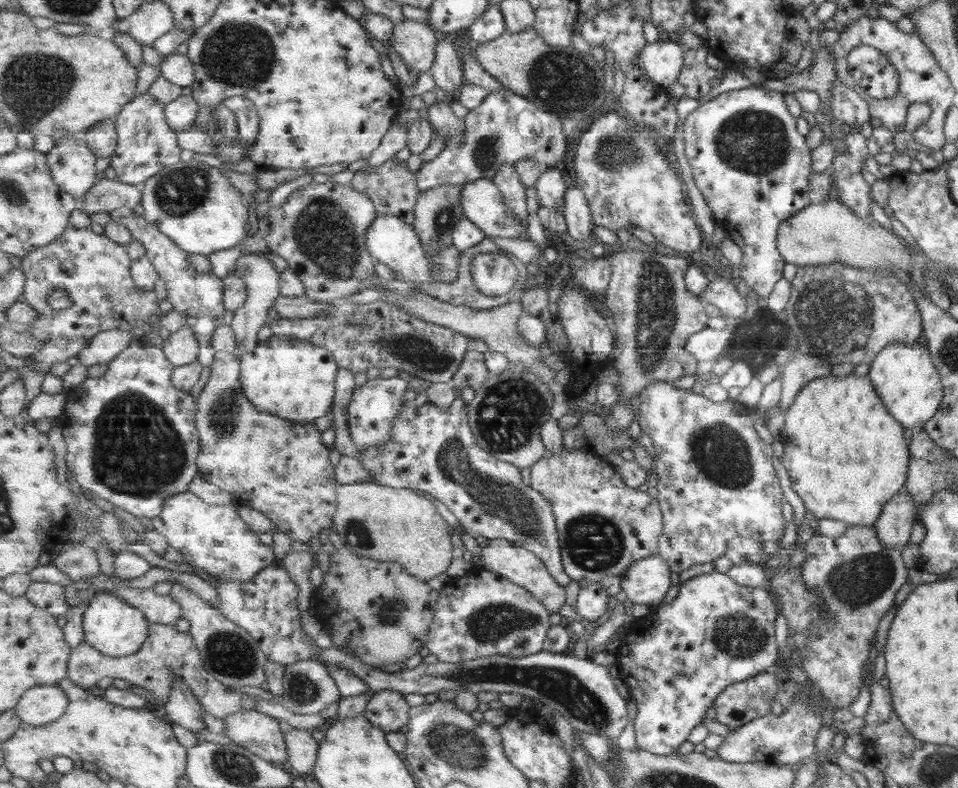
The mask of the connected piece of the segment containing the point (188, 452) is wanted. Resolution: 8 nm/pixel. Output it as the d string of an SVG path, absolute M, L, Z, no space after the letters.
M133 342L110 362L104 375L87 377L78 388L65 390L67 406L60 417L67 448L66 466L76 482L132 515L151 520L159 518L169 497L189 491L189 483L200 474L201 438L196 426L198 403L189 391L174 386L172 376L176 367L163 348Z

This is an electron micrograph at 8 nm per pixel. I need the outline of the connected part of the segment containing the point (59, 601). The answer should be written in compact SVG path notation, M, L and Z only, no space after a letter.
M33 582L26 593L26 598L51 615L66 616L70 610L64 586L53 585L53 582Z

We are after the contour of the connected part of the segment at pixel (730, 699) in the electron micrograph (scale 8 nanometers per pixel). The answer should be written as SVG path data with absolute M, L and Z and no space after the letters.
M771 671L725 686L713 702L715 720L734 730L755 718L766 716L770 713L776 692L775 676Z

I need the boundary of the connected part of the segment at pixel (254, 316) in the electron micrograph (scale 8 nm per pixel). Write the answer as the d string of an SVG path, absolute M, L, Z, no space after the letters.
M257 253L240 257L236 273L247 284L247 301L240 309L234 312L231 322L231 326L235 329L235 335L237 335L237 343L239 343L239 348L233 352L233 355L241 358L245 351L255 349L259 343L257 341L257 334L259 334L261 326L267 325L271 306L282 295L280 291L281 275L280 272L277 272L275 264L269 258L258 256Z

